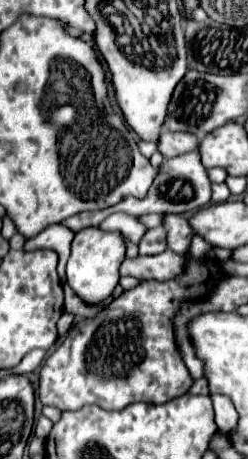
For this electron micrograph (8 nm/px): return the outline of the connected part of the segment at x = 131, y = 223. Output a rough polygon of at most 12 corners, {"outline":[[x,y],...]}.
{"outline":[[112,213],[102,229],[118,229],[136,243],[148,231],[138,217]]}

